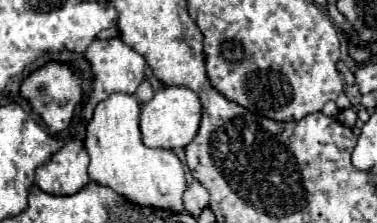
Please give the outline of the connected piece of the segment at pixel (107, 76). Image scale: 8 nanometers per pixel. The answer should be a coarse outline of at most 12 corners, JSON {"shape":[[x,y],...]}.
{"shape":[[96,39],[86,57],[96,83],[82,111],[110,93],[132,95],[146,61],[122,39]]}

